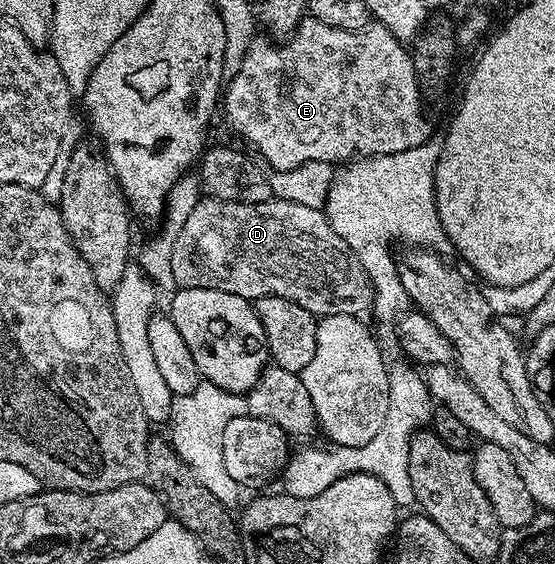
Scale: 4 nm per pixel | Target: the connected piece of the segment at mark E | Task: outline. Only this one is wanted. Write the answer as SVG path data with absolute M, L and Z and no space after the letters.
M306 16L301 19L292 33L279 46L273 46L268 39L262 36L255 37L248 52L244 52L244 60L237 70L229 75L224 86L224 110L226 106L226 122L247 142L254 146L259 154L257 157L271 171L288 170L300 167L308 161L326 161L331 164L345 164L355 156L369 156L371 154L391 154L392 152L408 152L408 148L416 148L432 137L430 122L422 115L422 102L424 95L418 84L418 77L414 71L414 59L411 51L406 50L403 43L386 26L371 24L363 30L345 30L332 28L328 24L320 24L320 20Z

